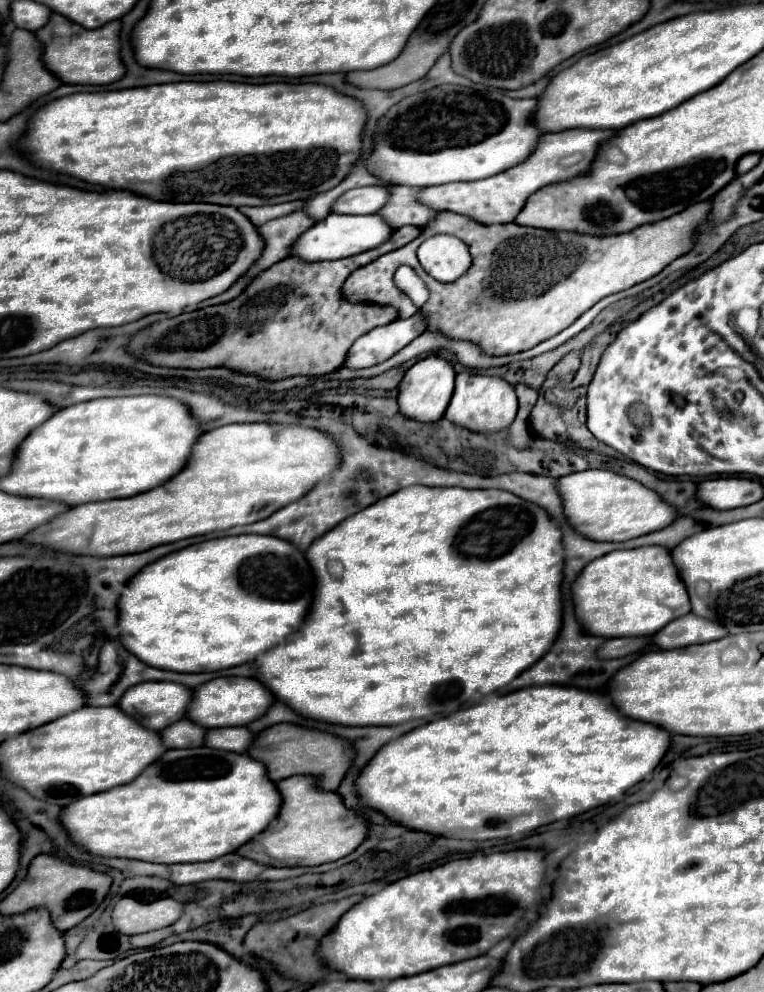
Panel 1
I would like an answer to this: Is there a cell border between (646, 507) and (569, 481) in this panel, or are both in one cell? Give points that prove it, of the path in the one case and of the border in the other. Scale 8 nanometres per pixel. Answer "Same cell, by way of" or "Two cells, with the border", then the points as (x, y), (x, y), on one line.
Same cell, by way of (642, 499), (593, 492)

